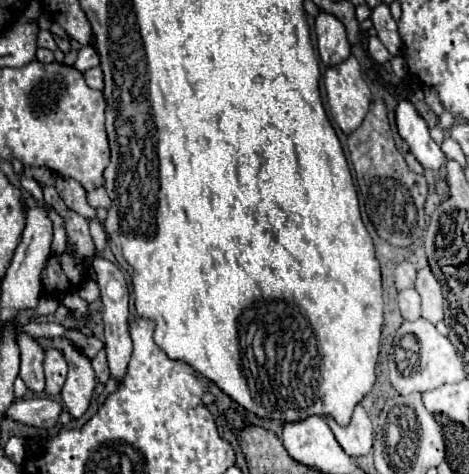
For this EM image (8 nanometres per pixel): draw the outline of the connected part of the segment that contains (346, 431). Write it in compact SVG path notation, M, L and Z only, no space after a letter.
M357 404L351 422L347 426L339 426L333 418L325 418L329 428L333 430L337 442L341 444L341 448L349 454L349 456L365 456L369 454L371 446L373 446L373 428L371 428L371 420L365 412L365 408L361 404Z

